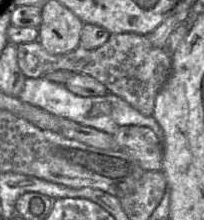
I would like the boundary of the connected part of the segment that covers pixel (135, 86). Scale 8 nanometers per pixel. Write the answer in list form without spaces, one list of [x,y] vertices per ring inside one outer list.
[[[135,33],[111,34],[98,48],[78,46],[67,54],[58,55],[48,53],[38,41],[22,43],[17,45],[17,63],[26,78],[41,78],[57,70],[92,76],[144,116],[153,115],[156,96],[172,69],[168,49],[154,47],[146,35]]]

